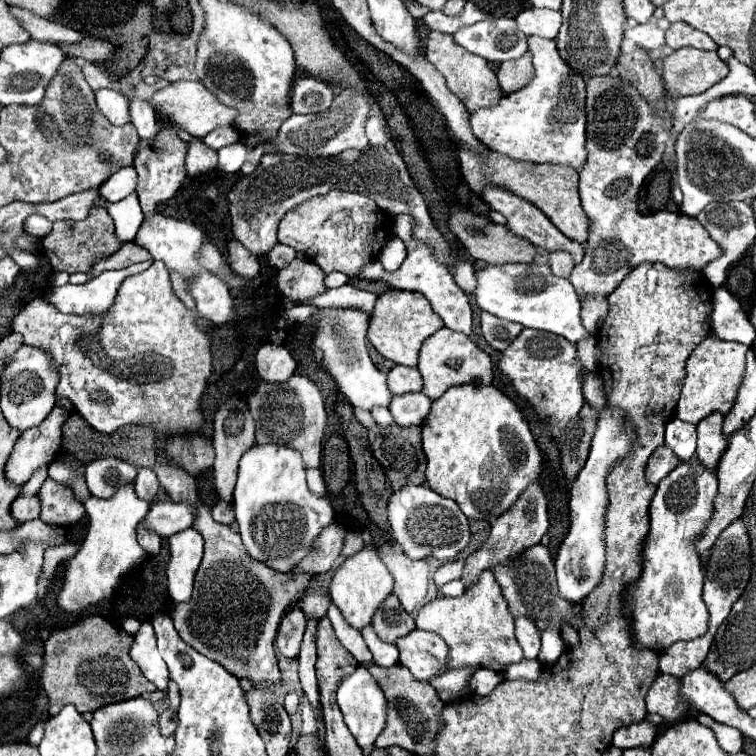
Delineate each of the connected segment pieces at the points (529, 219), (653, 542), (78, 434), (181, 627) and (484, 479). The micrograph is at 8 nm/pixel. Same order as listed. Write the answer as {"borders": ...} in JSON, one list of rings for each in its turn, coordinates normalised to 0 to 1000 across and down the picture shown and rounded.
{"borders":[[[[643,245],[640,255],[638,255],[640,266],[653,276],[653,279],[661,279],[667,287],[669,287],[669,300],[683,308],[685,313],[693,313],[698,316],[704,324],[714,327],[714,329],[722,329],[722,332],[738,332],[738,329],[749,329],[757,335],[759,345],[767,348],[770,340],[772,340],[772,327],[757,316],[751,316],[746,308],[741,308],[735,303],[735,298],[701,266],[680,258],[677,253],[669,253],[669,247],[659,247],[659,245]]],[[[921,604],[899,612],[870,639],[870,649],[860,665],[862,687],[852,724],[852,753],[841,776],[833,782],[839,845],[847,856],[876,864],[894,848],[929,843],[937,832],[939,813],[929,795],[931,755],[915,724],[934,692],[939,692],[947,647],[947,623],[934,623]]],[[[95,546],[90,552],[90,557],[85,560],[82,565],[85,575],[82,575],[82,594],[87,599],[95,599],[101,602],[103,607],[108,607],[108,612],[116,612],[122,607],[130,607],[130,604],[140,604],[140,602],[151,602],[151,604],[159,604],[180,618],[204,618],[206,612],[206,575],[198,565],[183,565],[180,570],[172,570],[169,565],[161,565],[156,567],[153,573],[148,575],[138,575],[138,573],[130,573],[124,570],[114,554],[108,554],[103,546]]],[[[262,671],[257,700],[265,702],[272,716],[270,739],[259,758],[254,792],[249,798],[235,798],[225,813],[235,840],[262,864],[294,877],[294,882],[315,898],[354,906],[370,903],[373,893],[362,866],[365,832],[384,798],[402,790],[415,761],[368,758],[333,739],[317,708],[302,694],[286,692],[275,671]]],[[[606,509],[571,530],[569,549],[558,560],[558,586],[566,604],[566,642],[579,655],[601,660],[619,687],[653,689],[701,642],[714,639],[714,594],[685,538],[653,509]]]]}

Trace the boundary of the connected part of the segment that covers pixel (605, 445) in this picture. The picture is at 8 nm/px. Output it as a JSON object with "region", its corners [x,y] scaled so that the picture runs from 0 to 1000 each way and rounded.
{"region":[[[802,538],[788,560],[783,578],[783,594],[772,620],[757,642],[754,652],[754,702],[743,716],[735,734],[735,763],[738,784],[751,798],[767,798],[796,766],[799,758],[799,679],[802,679],[802,626],[812,612],[825,607],[836,597],[839,565],[825,554],[820,541]]]}

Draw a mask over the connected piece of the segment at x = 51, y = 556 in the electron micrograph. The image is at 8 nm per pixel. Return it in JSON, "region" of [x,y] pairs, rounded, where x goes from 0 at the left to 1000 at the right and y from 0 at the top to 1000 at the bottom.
{"region":[[[85,718],[79,724],[66,724],[61,731],[58,731],[58,750],[56,750],[56,758],[61,761],[61,766],[69,766],[74,750],[87,742],[90,737],[98,737],[103,731],[103,721],[98,718]]]}

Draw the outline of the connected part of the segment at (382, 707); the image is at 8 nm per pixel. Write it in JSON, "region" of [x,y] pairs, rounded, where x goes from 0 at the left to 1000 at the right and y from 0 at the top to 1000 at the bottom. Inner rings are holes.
{"region":[[[476,880],[466,893],[452,896],[444,922],[447,922],[450,940],[455,946],[455,954],[463,964],[463,970],[468,972],[468,978],[474,980],[474,985],[476,988],[495,985],[497,975],[505,970],[508,956],[511,956],[511,925],[508,925],[505,911],[495,901],[495,896],[489,896],[489,890],[484,888],[484,882]]]}

